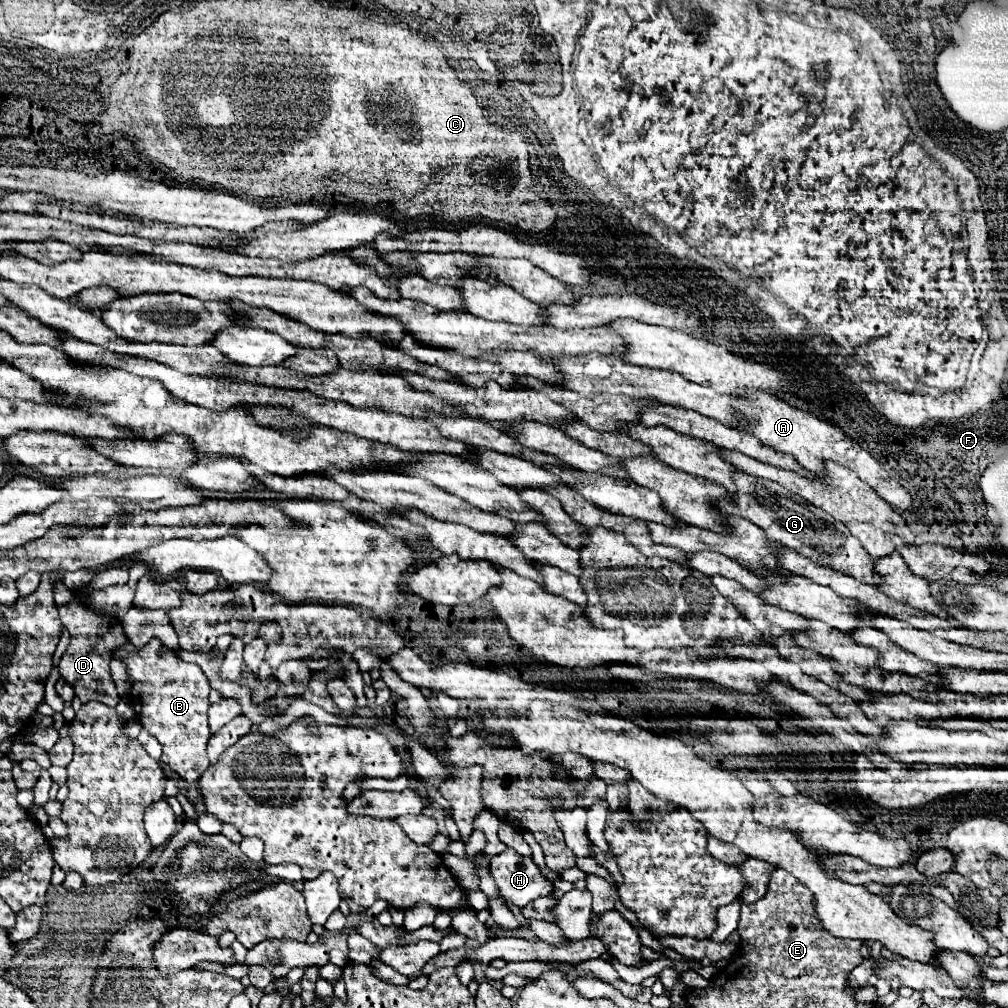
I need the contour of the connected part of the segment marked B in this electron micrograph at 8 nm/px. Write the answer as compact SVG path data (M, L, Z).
M127 639L119 649L115 649L113 661L121 661L125 665L125 669L127 669L127 677L129 677L129 685L131 685L131 695L129 697L131 697L131 705L133 705L133 709L137 713L139 723L153 737L157 737L157 741L163 745L161 763L165 763L181 779L185 779L189 783L195 783L201 777L203 769L209 767L209 759L207 759L205 749L207 749L207 741L211 737L209 725L207 725L209 681L207 681L205 673L201 671L201 667L195 665L195 663L185 663L169 647L165 647L159 639L151 639L143 647L135 647Z

